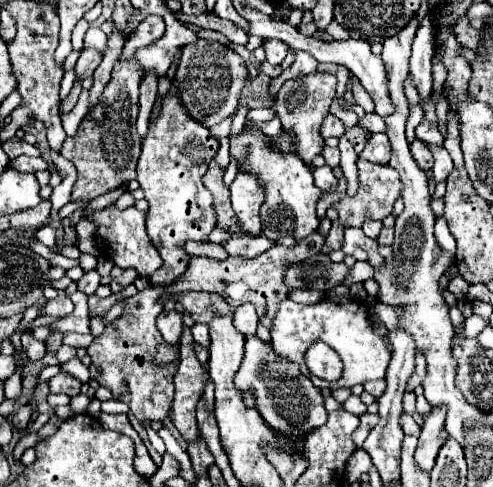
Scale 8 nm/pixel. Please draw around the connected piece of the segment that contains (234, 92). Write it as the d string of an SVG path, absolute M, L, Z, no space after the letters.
M200 38L196 44L188 44L182 48L180 66L176 70L176 94L180 94L182 104L188 108L190 116L196 122L212 128L214 124L232 116L238 106L238 98L246 78L246 62L236 52L228 50L218 42Z

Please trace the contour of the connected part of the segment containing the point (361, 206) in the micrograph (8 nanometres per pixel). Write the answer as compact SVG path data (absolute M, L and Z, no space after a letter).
M358 160L358 172L360 172L360 190L354 198L344 198L342 202L334 204L334 208L340 214L340 222L348 227L361 227L368 220L384 220L398 200L402 192L402 182L398 178L398 172L392 166L380 166L368 160Z

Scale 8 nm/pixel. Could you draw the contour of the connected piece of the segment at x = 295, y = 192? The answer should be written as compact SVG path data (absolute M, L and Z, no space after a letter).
M244 128L238 138L230 140L230 154L238 158L238 164L244 172L256 174L262 182L266 202L260 208L260 220L262 234L268 240L282 246L294 246L296 242L318 230L320 220L316 216L316 202L320 200L322 190L314 186L310 168L296 154L280 152L276 146L270 144L268 136L248 128Z

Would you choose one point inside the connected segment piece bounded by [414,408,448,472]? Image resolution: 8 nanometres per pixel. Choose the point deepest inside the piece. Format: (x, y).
(433, 435)

